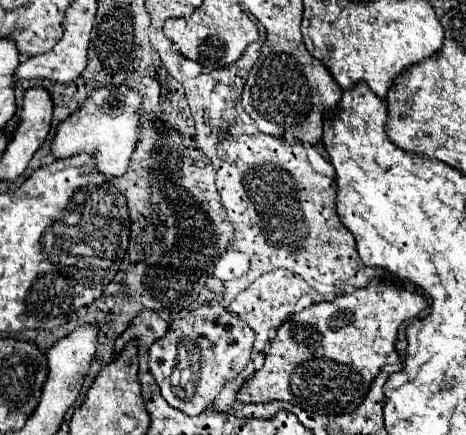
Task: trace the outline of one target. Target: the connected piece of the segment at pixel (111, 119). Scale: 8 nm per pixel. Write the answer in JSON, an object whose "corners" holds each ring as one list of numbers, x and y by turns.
{"corners":[[126,84,96,88,72,116,58,124,52,142,54,158,70,158,80,152,94,154,96,166,104,176,122,176,136,144,140,142,140,106,142,96,136,88]]}

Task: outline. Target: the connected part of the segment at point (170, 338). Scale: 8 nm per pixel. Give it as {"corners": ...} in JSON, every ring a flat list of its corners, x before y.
{"corners":[[210,300,188,316,174,320,166,336,150,346,150,372,172,408,188,416,198,416,212,406,224,384,246,368,252,344,254,332,244,322,230,316,218,300]]}

